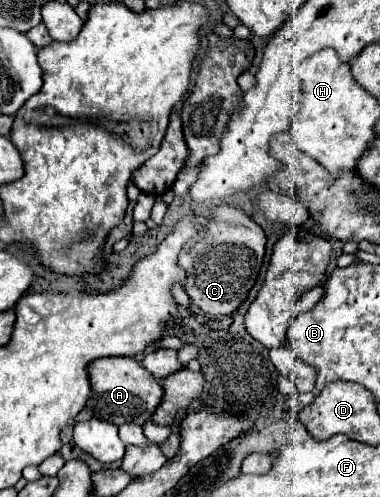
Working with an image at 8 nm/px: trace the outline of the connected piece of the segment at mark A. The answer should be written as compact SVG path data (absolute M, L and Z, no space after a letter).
M106 357L96 359L88 365L88 381L90 381L90 397L86 401L86 409L92 411L96 419L104 419L112 425L136 423L144 425L162 399L162 385L156 377L150 377L142 363L134 357Z

